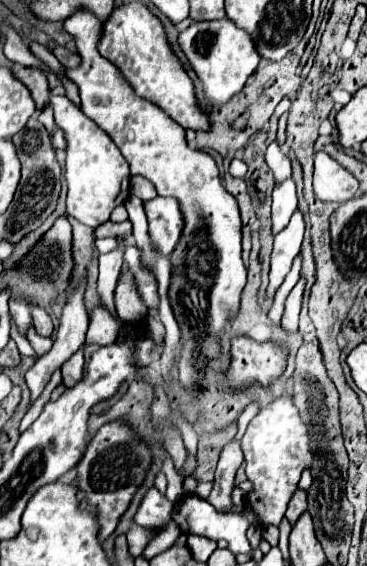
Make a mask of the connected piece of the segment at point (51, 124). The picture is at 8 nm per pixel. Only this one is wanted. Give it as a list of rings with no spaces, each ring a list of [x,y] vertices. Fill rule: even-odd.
[[[47,106],[45,109],[36,112],[37,119],[45,126],[49,135],[56,130],[57,126],[54,121],[53,108]]]

